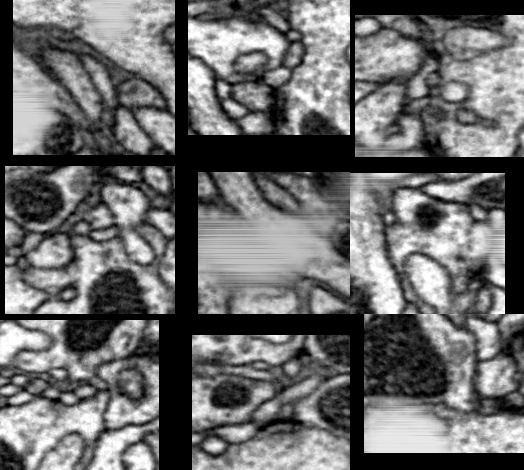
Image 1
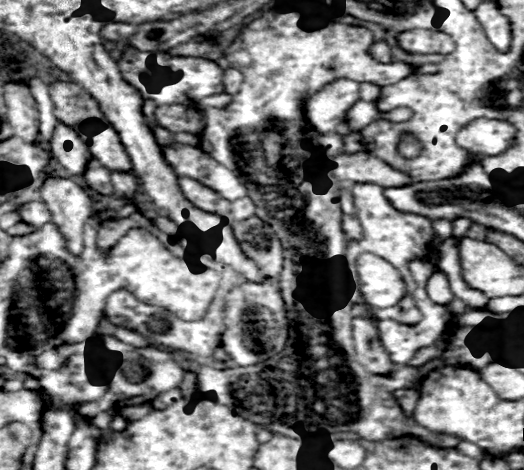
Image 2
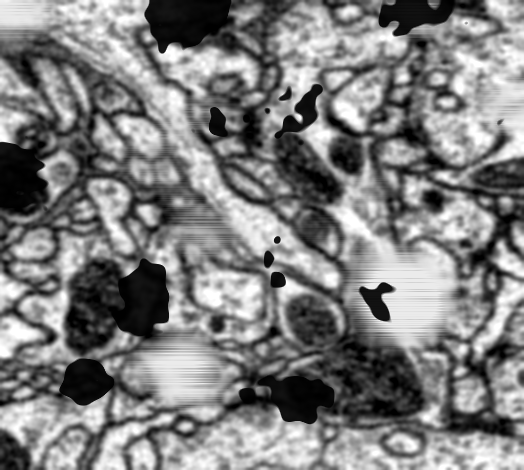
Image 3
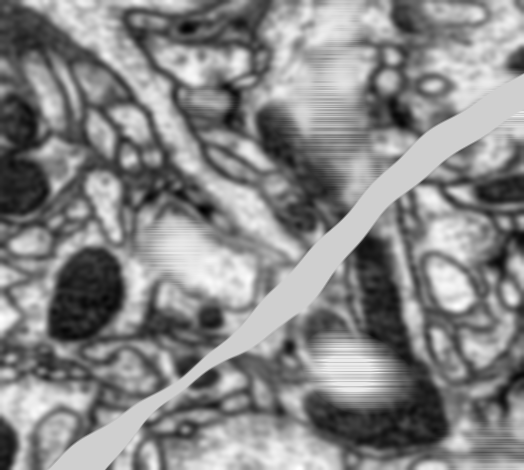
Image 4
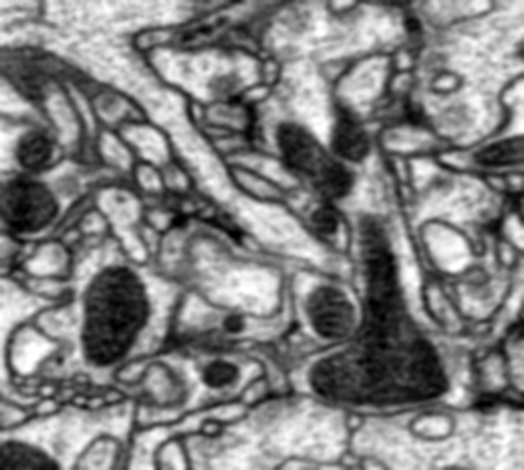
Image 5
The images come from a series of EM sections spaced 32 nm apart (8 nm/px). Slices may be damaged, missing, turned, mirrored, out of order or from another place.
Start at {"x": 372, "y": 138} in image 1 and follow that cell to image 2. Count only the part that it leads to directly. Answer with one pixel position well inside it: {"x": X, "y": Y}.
{"x": 324, "y": 111}

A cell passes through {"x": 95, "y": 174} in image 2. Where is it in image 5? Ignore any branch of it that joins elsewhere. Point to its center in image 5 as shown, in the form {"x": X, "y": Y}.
{"x": 147, "y": 179}

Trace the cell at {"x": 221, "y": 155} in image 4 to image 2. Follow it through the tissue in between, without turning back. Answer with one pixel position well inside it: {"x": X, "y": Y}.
{"x": 206, "y": 199}

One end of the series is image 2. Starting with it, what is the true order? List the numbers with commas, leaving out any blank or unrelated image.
2, 4, 5, 3, 1

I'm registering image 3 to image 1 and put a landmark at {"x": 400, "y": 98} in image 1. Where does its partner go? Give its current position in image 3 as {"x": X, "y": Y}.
{"x": 382, "y": 84}

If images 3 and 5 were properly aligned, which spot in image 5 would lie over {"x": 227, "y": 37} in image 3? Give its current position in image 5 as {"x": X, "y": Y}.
{"x": 222, "y": 36}

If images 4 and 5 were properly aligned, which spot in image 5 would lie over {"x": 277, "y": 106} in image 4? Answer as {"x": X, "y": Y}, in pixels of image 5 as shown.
{"x": 295, "y": 119}

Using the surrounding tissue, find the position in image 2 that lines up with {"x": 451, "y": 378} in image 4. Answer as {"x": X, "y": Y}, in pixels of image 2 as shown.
{"x": 370, "y": 366}

